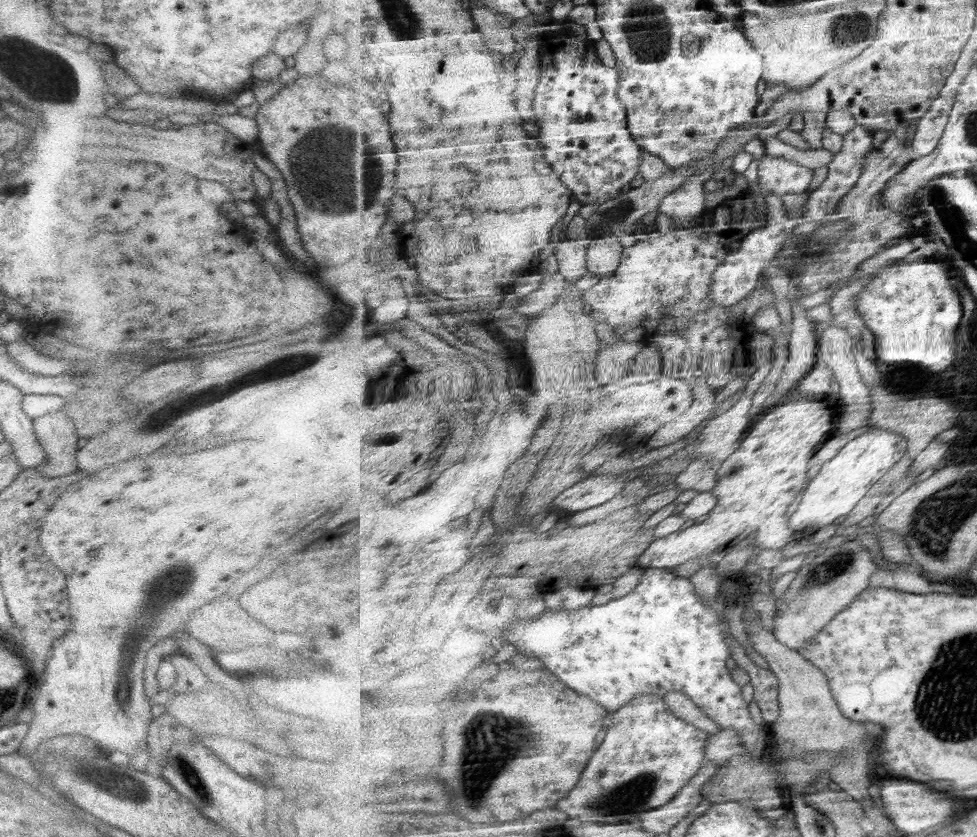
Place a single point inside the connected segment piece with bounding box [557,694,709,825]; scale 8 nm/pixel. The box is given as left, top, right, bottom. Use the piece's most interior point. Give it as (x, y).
(648, 754)

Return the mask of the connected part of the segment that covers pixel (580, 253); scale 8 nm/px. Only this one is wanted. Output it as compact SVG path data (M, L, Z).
M566 239L564 244L558 244L554 248L557 256L558 273L569 284L577 283L588 271L588 248L575 244L575 241Z

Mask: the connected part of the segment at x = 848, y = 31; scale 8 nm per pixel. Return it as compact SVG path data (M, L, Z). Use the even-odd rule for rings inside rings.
M857 6L857 12L838 21L838 24L829 26L827 20L823 22L823 12L821 12L821 14L793 16L761 24L759 16L747 12L743 16L745 24L743 28L747 38L751 38L755 48L764 56L766 64L762 78L766 86L785 83L789 90L812 86L823 78L823 74L857 58L877 39L878 19L869 22L863 16L863 6Z

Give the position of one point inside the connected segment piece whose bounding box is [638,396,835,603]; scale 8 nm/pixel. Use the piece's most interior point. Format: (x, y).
(755, 485)

